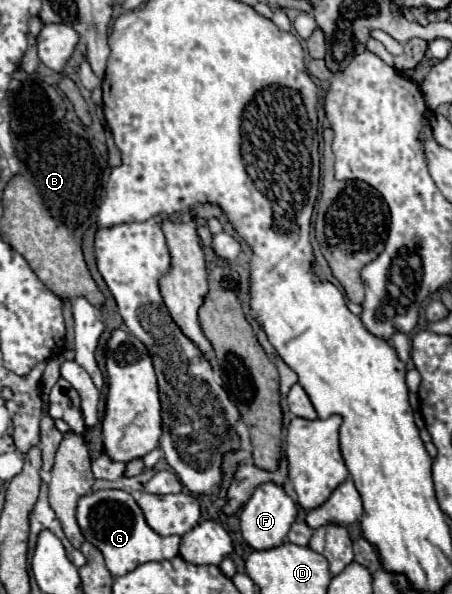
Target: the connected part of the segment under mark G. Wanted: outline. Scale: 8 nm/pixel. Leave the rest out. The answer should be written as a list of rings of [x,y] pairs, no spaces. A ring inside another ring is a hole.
[[[106,489],[106,491],[92,491],[92,493],[84,495],[78,501],[76,519],[78,519],[78,525],[84,533],[84,537],[102,551],[102,555],[106,559],[106,567],[114,577],[126,575],[142,563],[164,561],[164,559],[172,559],[178,555],[182,537],[180,535],[162,537],[162,535],[154,533],[148,527],[148,523],[144,521],[144,515],[142,515],[140,507],[136,505],[134,497],[126,491],[108,491]]]

